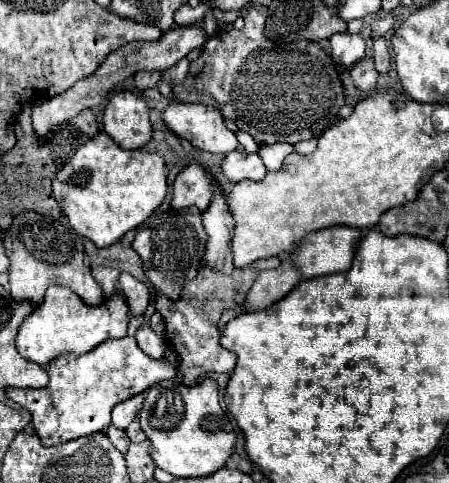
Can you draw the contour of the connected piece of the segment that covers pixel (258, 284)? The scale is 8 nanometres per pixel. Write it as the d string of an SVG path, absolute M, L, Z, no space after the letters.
M283 257L281 265L271 271L261 271L257 281L253 283L251 291L245 297L243 311L261 311L269 305L283 299L299 281L303 275L293 265L291 257Z

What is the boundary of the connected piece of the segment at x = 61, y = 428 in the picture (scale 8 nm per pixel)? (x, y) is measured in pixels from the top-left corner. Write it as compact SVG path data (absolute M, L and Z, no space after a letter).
M123 337L107 339L83 355L59 355L47 365L47 373L49 385L45 389L9 387L5 393L11 401L31 413L41 443L53 447L103 431L111 423L111 411L117 403L143 393L157 381L173 379L177 369L167 359L153 359L143 353L133 337Z

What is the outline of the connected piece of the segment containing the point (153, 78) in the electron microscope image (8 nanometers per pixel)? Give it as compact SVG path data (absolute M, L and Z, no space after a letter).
M139 71L135 75L135 85L139 89L147 89L147 87L155 87L161 81L161 71Z

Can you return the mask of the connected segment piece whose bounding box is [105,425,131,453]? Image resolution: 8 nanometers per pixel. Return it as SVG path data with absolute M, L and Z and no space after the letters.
M109 425L107 427L107 431L105 431L105 435L111 439L111 443L121 451L121 453L125 453L125 449L129 447L129 437L125 435L125 431L123 429L119 429L119 427L113 427L113 425Z

